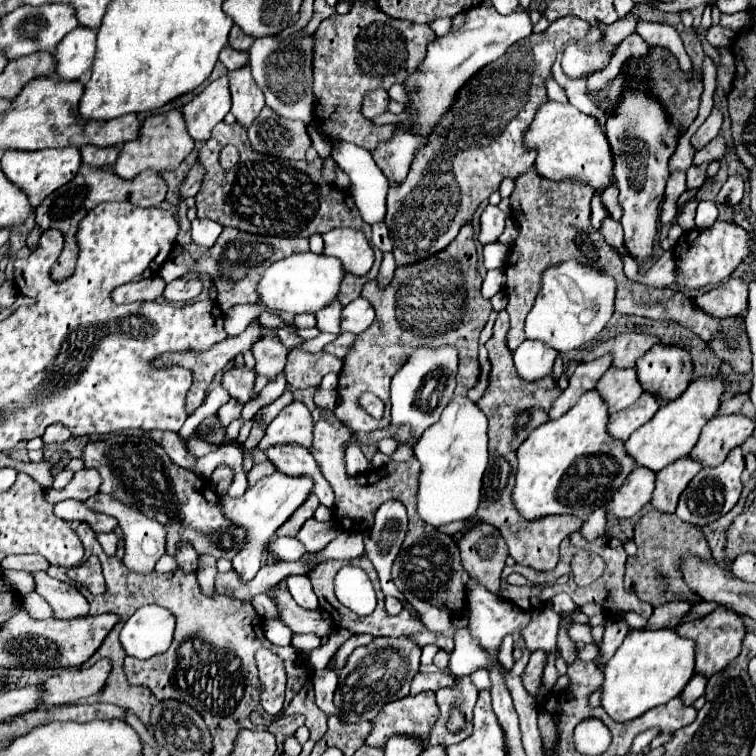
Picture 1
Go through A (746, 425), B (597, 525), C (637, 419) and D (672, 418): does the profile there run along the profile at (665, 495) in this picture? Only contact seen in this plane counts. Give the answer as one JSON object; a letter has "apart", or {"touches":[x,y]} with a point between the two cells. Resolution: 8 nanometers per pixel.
{"A":{"touches":[696,459]},"B":"apart","C":"apart","D":{"touches":[672,463]}}

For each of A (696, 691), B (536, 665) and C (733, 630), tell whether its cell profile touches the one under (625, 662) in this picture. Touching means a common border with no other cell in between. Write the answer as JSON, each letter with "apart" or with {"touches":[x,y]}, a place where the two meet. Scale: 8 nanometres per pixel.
{"A":{"touches":[686,683]},"B":"apart","C":{"touches":[692,642]}}

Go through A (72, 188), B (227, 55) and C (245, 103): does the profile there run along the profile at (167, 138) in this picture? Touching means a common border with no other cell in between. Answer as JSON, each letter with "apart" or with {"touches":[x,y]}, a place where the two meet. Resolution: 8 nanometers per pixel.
{"A":{"touches":[136,175]},"B":"apart","C":"apart"}

